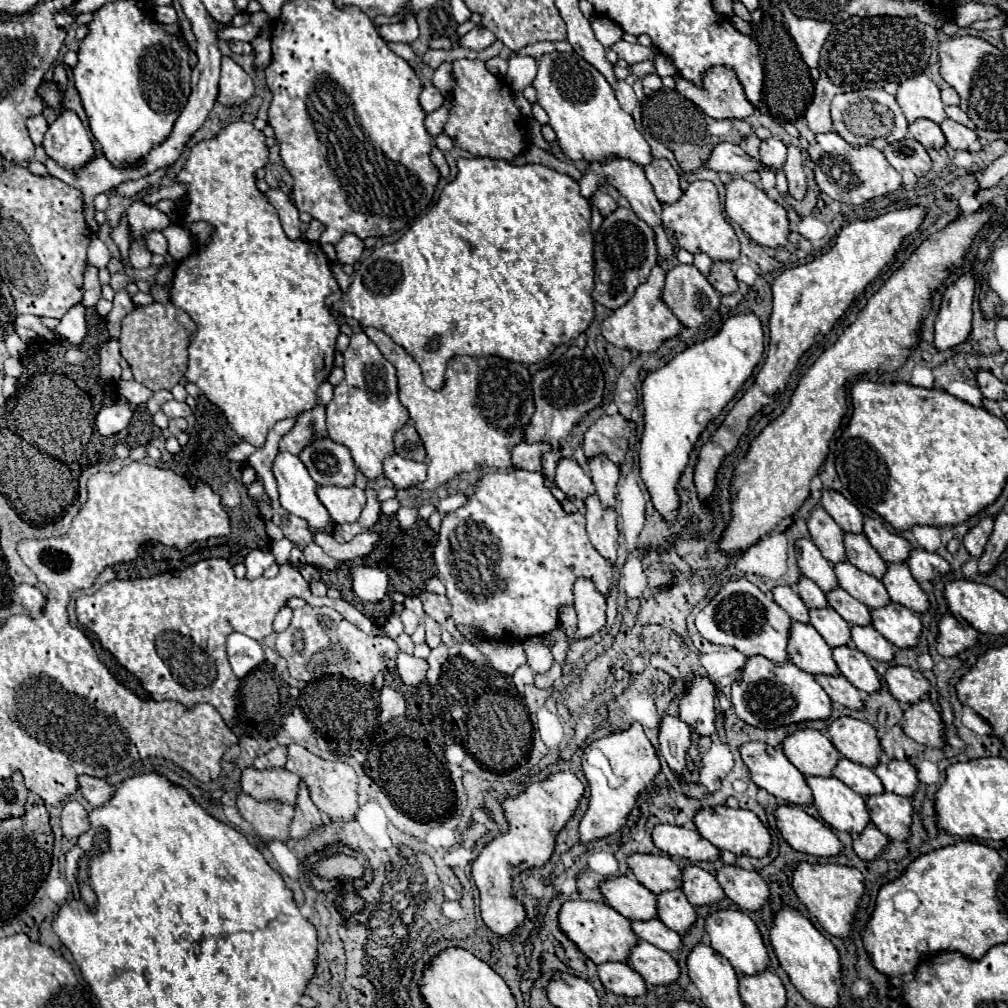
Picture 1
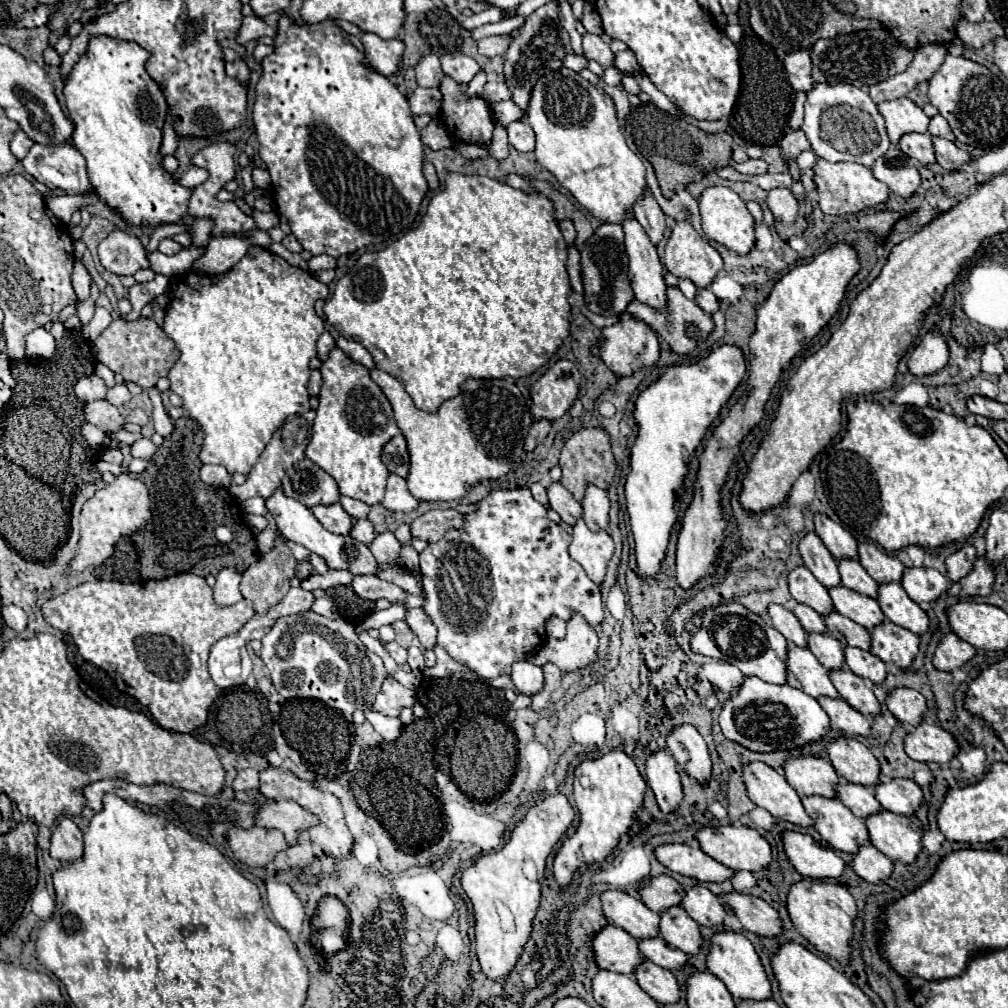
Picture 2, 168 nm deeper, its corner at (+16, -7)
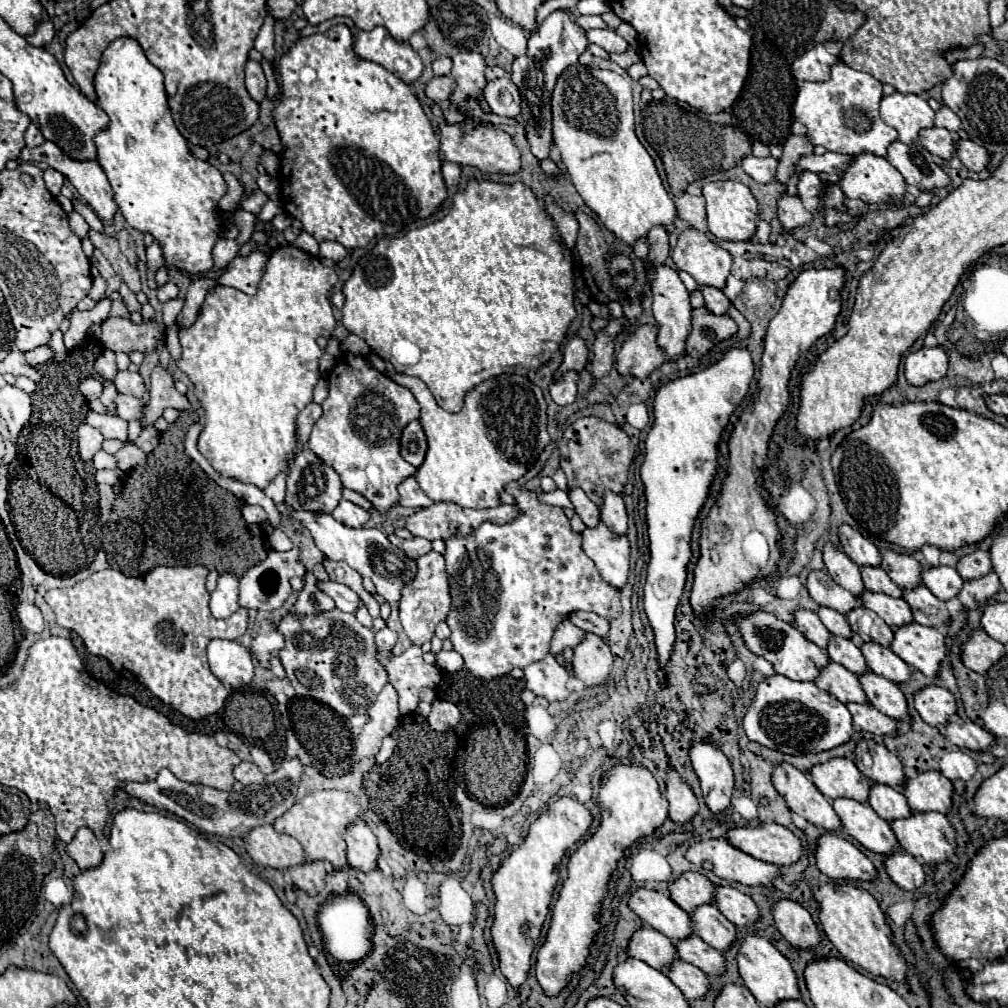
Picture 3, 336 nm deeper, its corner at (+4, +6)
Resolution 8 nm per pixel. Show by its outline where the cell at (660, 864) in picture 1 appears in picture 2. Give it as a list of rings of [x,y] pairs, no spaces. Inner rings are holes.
[[[654,876],[638,890],[642,902],[656,914],[666,912],[672,906],[682,906],[684,888],[670,876]]]

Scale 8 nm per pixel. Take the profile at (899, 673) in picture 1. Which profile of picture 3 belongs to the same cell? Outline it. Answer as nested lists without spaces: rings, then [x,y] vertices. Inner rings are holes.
[[[928,685],[914,693],[914,707],[918,715],[932,727],[944,725],[956,713],[954,695],[938,685]]]

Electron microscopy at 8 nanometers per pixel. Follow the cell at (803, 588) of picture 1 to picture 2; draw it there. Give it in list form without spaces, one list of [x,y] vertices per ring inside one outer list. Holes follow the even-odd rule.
[[[798,604],[798,606],[794,608],[794,616],[800,620],[800,624],[802,624],[802,628],[804,628],[806,632],[826,634],[824,618],[822,618],[816,610],[812,610],[810,606],[806,606],[806,604]]]

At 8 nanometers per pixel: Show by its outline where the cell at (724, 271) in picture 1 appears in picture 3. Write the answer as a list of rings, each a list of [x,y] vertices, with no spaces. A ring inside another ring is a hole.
[[[702,287],[702,295],[704,295],[704,299],[706,299],[704,305],[706,305],[712,313],[722,315],[722,313],[728,311],[730,301],[728,301],[728,297],[724,295],[724,291],[720,291],[720,289],[716,289],[716,287]]]

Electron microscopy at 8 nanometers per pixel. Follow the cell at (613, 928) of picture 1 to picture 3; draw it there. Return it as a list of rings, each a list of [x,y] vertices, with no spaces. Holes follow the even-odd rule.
[[[642,925],[630,937],[628,955],[634,959],[640,959],[640,961],[648,963],[650,967],[664,973],[668,969],[668,965],[676,959],[676,949],[674,949],[672,939],[664,937],[650,925]]]

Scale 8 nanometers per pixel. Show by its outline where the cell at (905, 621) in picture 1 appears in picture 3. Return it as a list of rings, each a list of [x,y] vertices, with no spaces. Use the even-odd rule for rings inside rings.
[[[916,621],[906,623],[894,631],[890,649],[928,677],[934,677],[938,673],[940,661],[946,655],[944,635],[938,629],[924,627]]]

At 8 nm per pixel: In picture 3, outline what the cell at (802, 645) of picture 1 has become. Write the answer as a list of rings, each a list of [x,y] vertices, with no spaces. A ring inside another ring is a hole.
[[[828,661],[822,669],[820,675],[816,677],[816,687],[828,691],[830,695],[834,695],[836,699],[840,699],[842,703],[866,703],[866,693],[860,687],[860,681],[854,673],[850,673],[846,667],[842,667],[840,663]]]

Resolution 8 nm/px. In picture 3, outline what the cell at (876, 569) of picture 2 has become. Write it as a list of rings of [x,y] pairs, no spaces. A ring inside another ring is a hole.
[[[882,549],[882,569],[900,589],[910,589],[920,585],[920,563],[908,555],[892,549]]]

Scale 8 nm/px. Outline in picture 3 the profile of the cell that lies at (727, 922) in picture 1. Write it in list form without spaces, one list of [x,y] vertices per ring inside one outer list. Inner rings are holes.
[[[746,935],[742,939],[736,961],[738,961],[738,973],[744,981],[744,985],[764,1007],[772,1007],[774,1003],[778,1003],[782,999],[798,999],[800,997],[798,981],[792,971],[790,961],[768,939],[760,937],[760,935]]]

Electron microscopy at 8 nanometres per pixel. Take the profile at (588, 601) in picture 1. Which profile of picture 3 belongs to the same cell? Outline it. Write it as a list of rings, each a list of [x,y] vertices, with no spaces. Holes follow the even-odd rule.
[[[584,633],[584,639],[572,649],[572,665],[574,665],[574,675],[578,679],[584,681],[584,685],[600,685],[610,669],[612,669],[612,651],[608,645],[608,639],[600,639],[600,635],[592,635],[592,633]]]

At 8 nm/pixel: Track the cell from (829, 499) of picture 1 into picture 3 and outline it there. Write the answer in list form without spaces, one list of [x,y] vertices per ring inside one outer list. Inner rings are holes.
[[[842,523],[838,527],[838,537],[842,543],[844,553],[860,567],[864,565],[880,565],[880,553],[876,549],[876,545],[866,539],[864,535],[860,535],[860,531],[856,531],[854,527],[848,527],[846,523]]]

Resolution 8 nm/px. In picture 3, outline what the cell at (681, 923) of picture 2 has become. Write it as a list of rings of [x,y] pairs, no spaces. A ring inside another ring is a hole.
[[[700,905],[690,913],[692,933],[706,941],[710,947],[724,951],[736,937],[736,927],[714,905]]]

